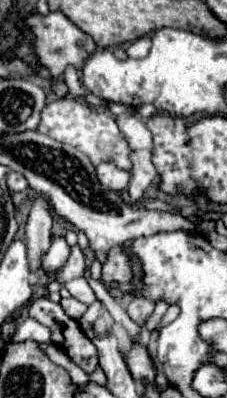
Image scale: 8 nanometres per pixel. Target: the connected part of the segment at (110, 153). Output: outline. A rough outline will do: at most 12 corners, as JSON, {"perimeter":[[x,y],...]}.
{"perimeter":[[66,96],[38,130],[96,166],[132,168],[132,148],[106,110]]}

